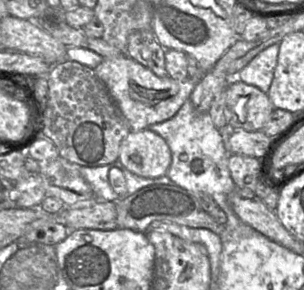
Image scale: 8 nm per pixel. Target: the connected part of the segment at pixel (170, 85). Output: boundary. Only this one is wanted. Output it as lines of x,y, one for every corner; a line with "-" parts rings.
123,54
104,60
93,69
97,77
105,84
117,107
129,123
131,131
137,132
152,124
172,118
182,105
190,99
197,83
190,80
175,80
169,75
158,77
128,55

